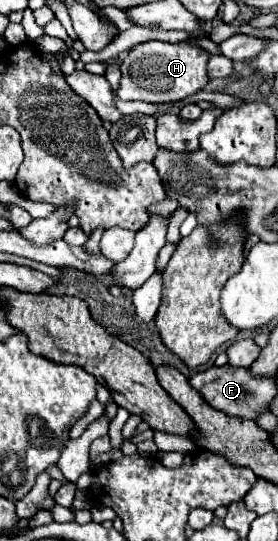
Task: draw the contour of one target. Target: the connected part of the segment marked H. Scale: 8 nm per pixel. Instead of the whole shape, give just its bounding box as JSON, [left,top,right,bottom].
[117,41,209,103]

